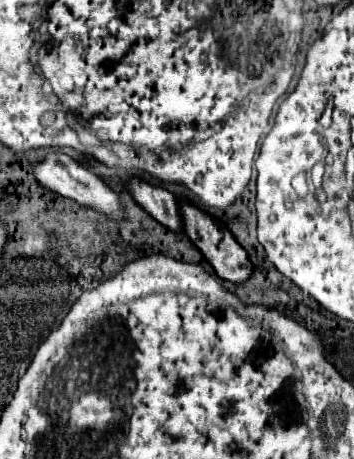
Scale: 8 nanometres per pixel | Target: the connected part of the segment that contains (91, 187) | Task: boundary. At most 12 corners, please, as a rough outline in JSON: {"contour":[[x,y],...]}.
{"contour":[[63,152],[31,164],[37,182],[121,218],[117,194]]}

